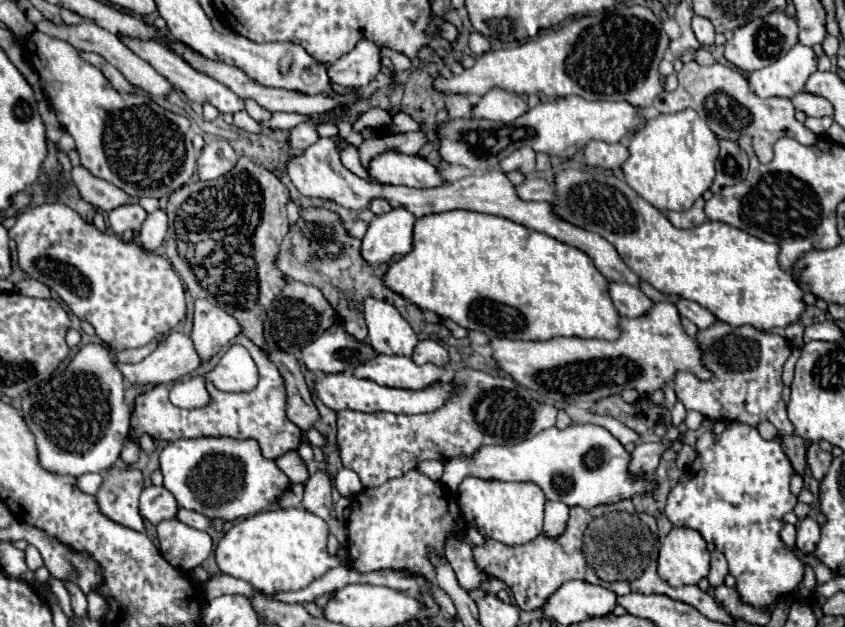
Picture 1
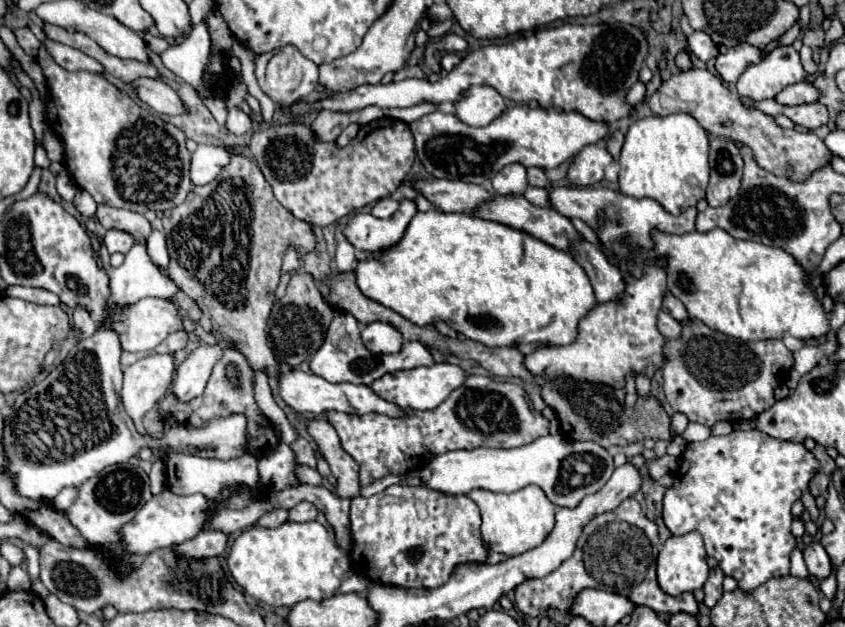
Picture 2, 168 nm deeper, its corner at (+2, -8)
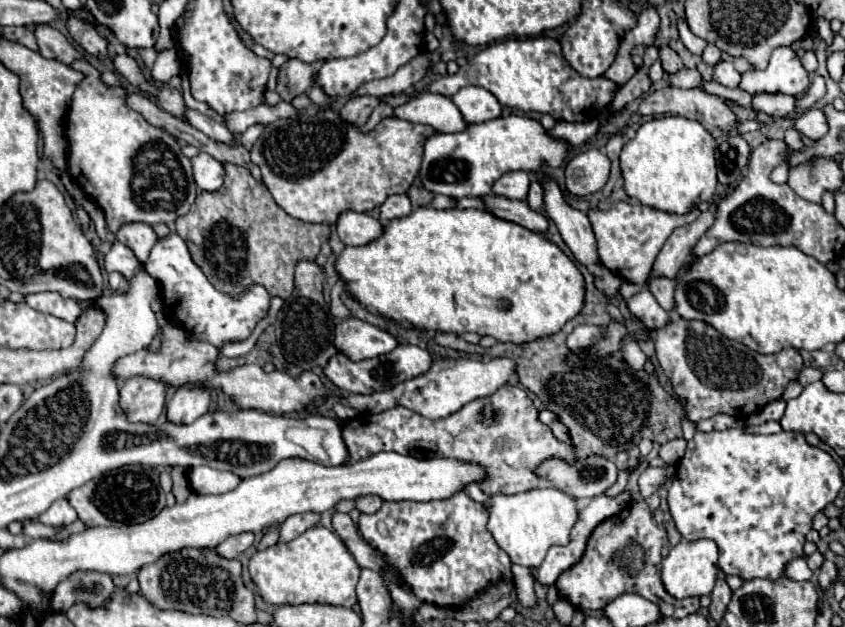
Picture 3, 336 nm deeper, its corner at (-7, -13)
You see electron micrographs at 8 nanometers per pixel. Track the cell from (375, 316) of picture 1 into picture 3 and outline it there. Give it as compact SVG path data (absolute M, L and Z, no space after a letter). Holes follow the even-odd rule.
M348 317L344 323L336 325L334 345L352 361L362 361L394 351L398 341L384 329L378 329L356 317Z

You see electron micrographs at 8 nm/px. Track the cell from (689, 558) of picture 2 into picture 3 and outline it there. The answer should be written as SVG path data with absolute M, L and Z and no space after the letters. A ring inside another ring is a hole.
M700 539L692 543L678 543L670 549L668 557L662 561L662 583L666 591L676 599L686 597L702 597L714 589L716 575L718 575L718 547L710 539Z

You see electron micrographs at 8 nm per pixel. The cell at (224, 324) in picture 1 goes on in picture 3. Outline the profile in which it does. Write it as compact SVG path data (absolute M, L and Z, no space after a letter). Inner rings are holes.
M182 385L168 403L168 421L192 423L210 409L210 389L206 385Z

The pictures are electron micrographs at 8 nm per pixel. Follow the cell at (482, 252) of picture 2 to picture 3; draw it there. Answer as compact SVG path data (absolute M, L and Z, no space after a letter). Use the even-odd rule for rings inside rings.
M420 207L420 209L412 211L408 217L390 221L390 225L384 227L384 233L382 233L380 239L376 239L376 241L372 241L364 247L346 247L338 255L336 271L346 281L348 291L352 295L356 295L362 303L374 307L382 317L388 317L392 321L408 321L414 327L426 327L426 329L432 329L432 331L444 331L444 333L472 331L480 337L490 335L500 343L510 341L514 345L520 345L520 343L526 343L526 341L536 341L538 337L550 337L550 335L558 333L566 325L566 321L574 319L582 311L582 307L586 303L584 277L578 271L578 267L574 265L574 261L556 243L548 241L540 233L534 233L534 231L522 227L522 225L498 219L498 217L494 217L486 211L480 211L480 209L444 209L444 211L438 211L438 209L432 209L432 207Z

